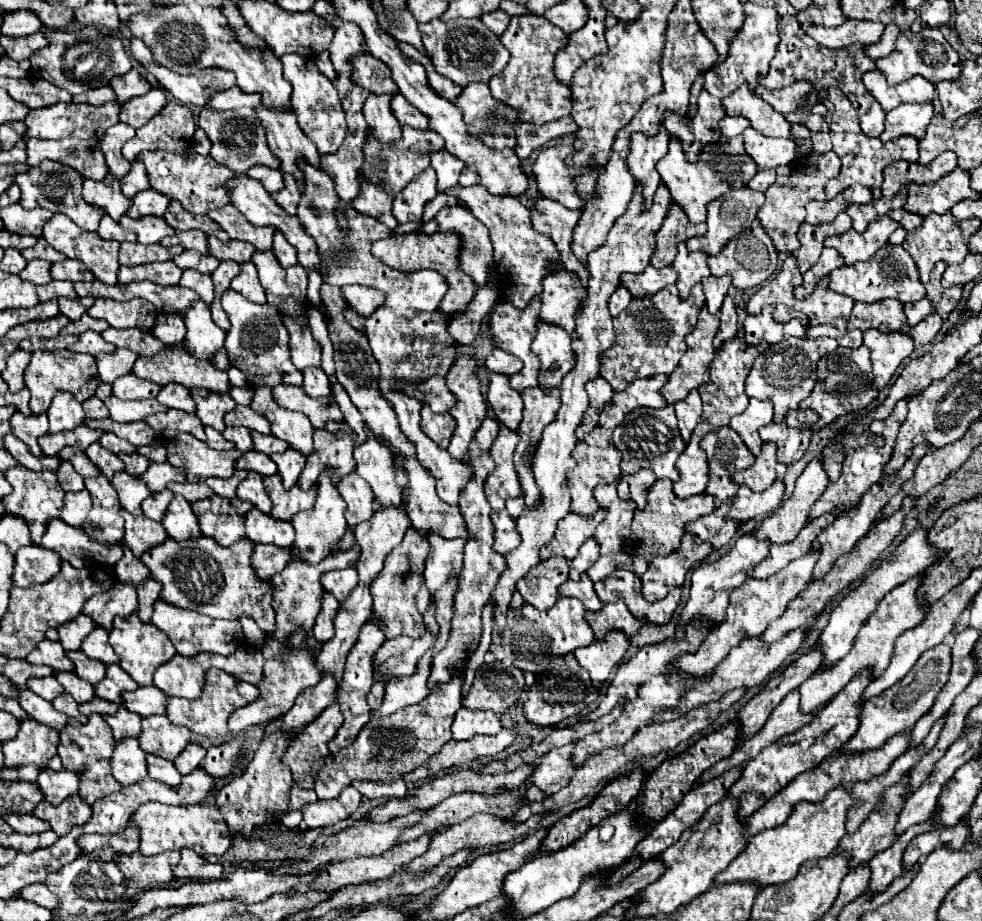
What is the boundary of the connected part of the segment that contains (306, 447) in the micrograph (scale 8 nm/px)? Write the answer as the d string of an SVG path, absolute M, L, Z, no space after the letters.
M256 388L254 390L252 408L272 422L272 434L276 438L288 442L290 448L298 450L304 456L314 452L314 446L312 446L314 428L312 428L312 424L308 424L308 416L280 408L272 400L270 388Z

